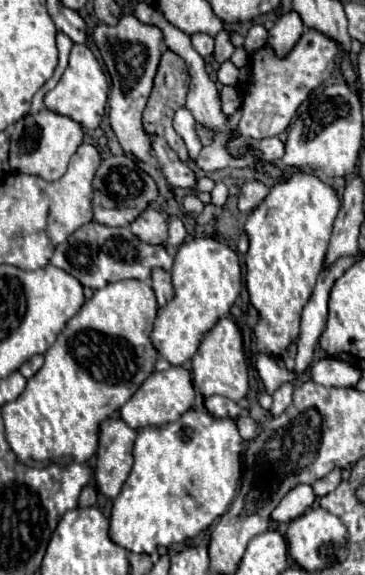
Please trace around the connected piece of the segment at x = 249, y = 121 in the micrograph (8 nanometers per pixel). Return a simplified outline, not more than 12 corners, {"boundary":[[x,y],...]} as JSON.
{"boundary":[[307,29],[279,59],[251,55],[243,137],[283,133],[335,69],[339,45]]}

